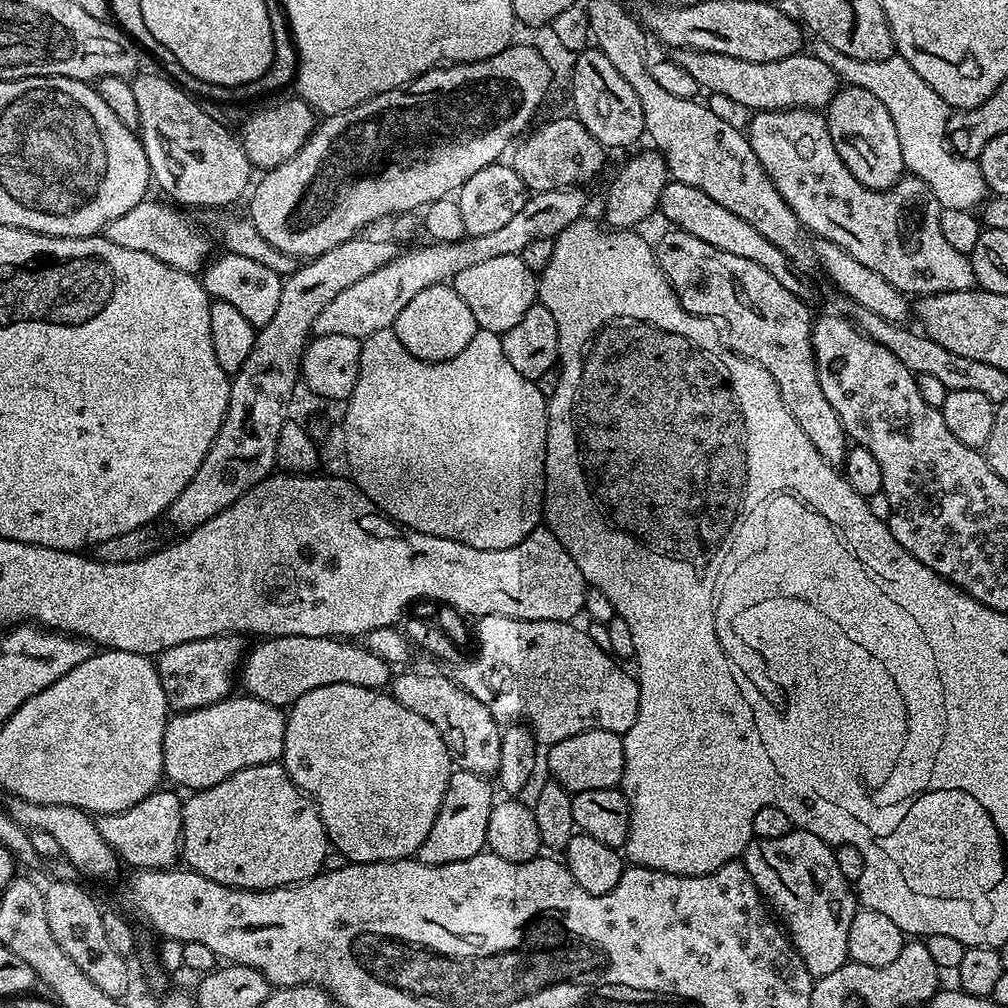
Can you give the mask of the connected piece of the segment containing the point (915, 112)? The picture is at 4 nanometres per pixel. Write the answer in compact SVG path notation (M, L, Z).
M813 39L811 44L811 56L826 62L826 65L836 72L841 81L847 82L849 85L864 87L874 94L875 98L882 100L894 120L905 169L911 175L922 178L922 182L926 182L926 186L930 186L930 190L934 190L934 198L938 198L941 209L949 208L950 210L971 212L984 204L989 191L979 163L967 160L965 156L957 156L953 152L952 146L948 142L948 118L950 115L948 104L935 92L934 86L930 86L930 82L926 82L926 78L922 78L922 74L918 74L918 70L914 70L914 66L910 66L910 62L903 60L899 54L893 54L885 60L859 60L858 58L850 58L850 54L842 54L842 50L834 50L834 46L830 46L830 42L825 40Z

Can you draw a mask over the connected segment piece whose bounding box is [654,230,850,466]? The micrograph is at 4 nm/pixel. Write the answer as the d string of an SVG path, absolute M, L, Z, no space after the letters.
M668 230L654 251L668 285L680 299L680 305L695 316L725 320L732 331L732 351L767 370L790 414L798 426L806 430L810 442L814 442L828 462L843 465L850 441L818 380L816 354L812 349L814 316L808 313L804 305L807 303L758 262L740 258L738 254L728 254L718 246L710 246L710 242L702 242L702 238L694 238L694 234Z

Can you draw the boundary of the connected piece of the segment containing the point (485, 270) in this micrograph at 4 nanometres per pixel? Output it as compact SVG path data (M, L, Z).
M502 254L498 258L478 262L462 270L462 274L455 276L450 283L458 298L470 306L470 314L474 314L477 329L485 328L501 334L508 332L510 326L514 326L538 300L537 273L526 266L521 255Z

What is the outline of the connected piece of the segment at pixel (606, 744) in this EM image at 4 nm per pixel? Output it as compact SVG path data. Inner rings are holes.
M610 730L579 732L551 745L548 752L548 776L568 793L617 787L624 778L624 741L621 733Z

